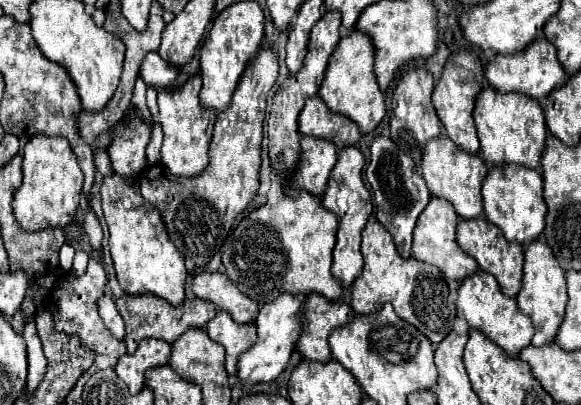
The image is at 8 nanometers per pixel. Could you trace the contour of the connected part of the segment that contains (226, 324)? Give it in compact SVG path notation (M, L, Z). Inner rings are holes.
M218 311L216 317L206 325L206 331L212 341L220 343L226 349L226 371L234 383L236 359L240 351L246 351L256 341L256 325L232 323L232 317L226 311Z

